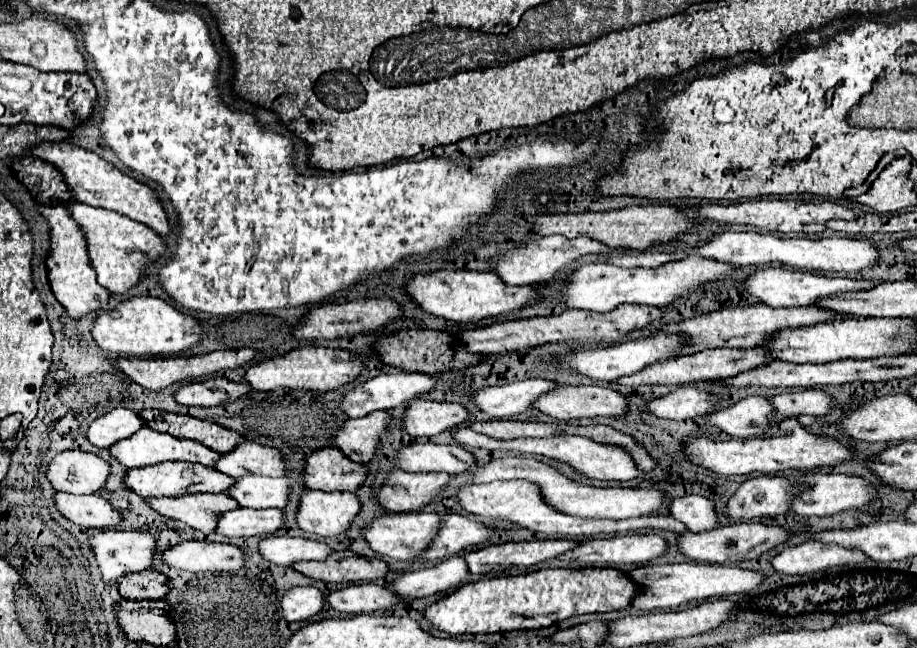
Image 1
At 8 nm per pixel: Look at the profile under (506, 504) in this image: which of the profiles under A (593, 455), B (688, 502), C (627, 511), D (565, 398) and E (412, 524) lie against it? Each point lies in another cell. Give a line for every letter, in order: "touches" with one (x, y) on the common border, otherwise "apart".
A: apart
B: touches (678, 520)
C: touches (552, 506)
D: apart
E: apart

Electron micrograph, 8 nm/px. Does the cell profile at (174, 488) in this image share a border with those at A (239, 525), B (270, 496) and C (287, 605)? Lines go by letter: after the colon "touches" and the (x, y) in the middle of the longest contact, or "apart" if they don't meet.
A: apart
B: touches (230, 486)
C: apart

